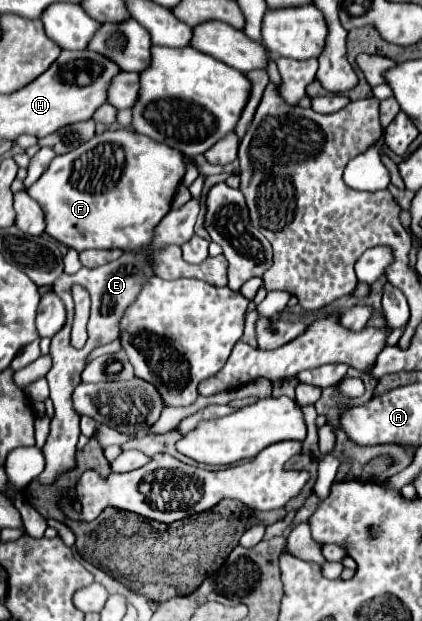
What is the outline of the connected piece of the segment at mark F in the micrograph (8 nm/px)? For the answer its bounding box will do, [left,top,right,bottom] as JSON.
[27,128,185,252]

